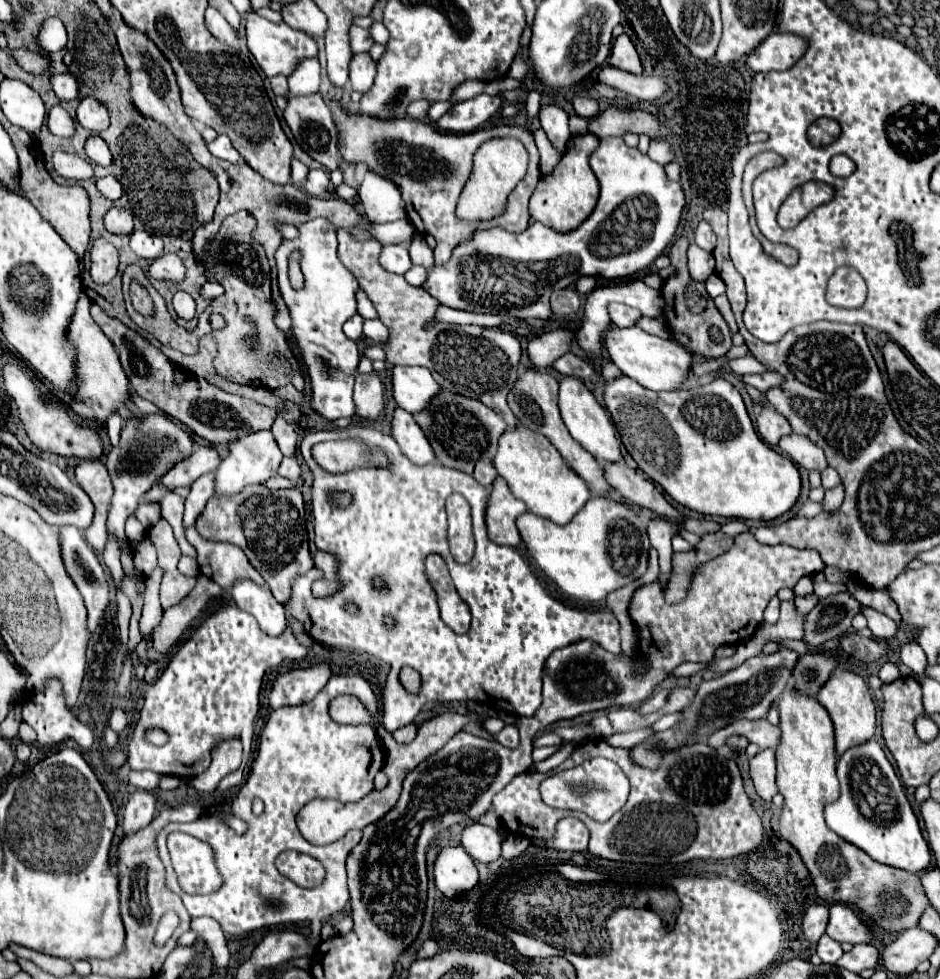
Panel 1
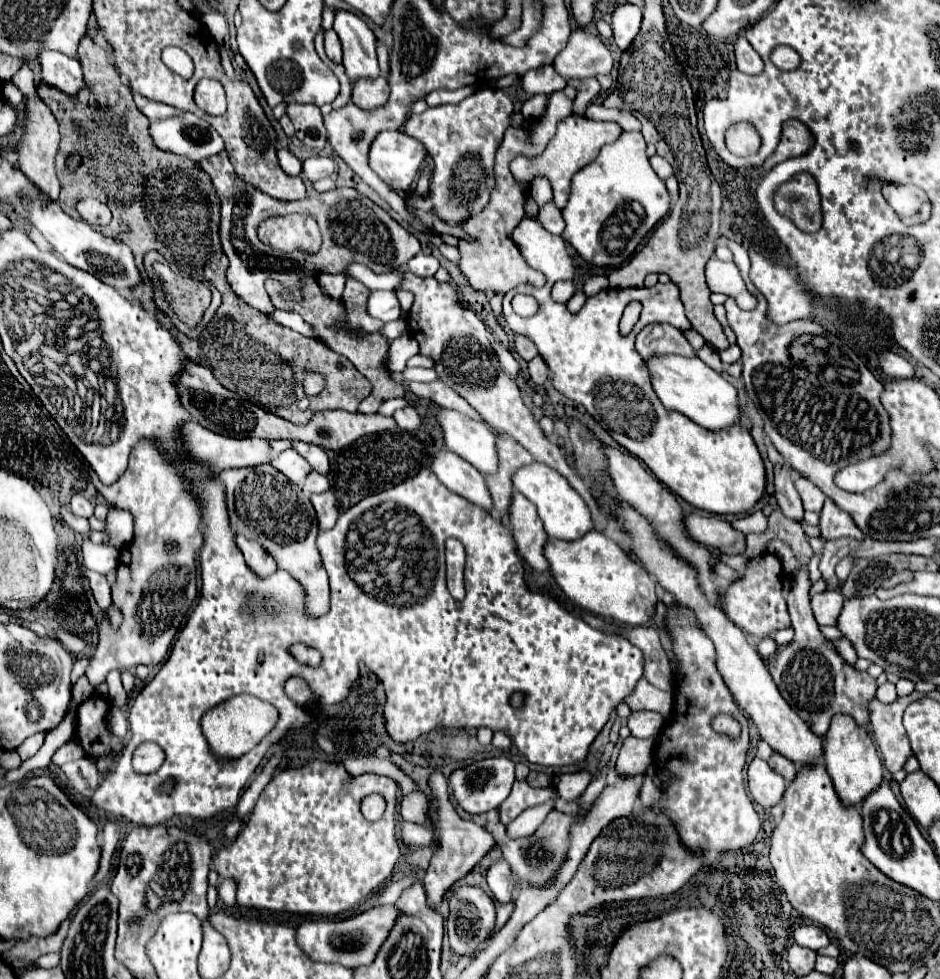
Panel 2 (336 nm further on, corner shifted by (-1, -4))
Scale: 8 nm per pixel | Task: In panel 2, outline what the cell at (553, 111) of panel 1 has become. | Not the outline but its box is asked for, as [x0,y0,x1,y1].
[521,65,567,95]

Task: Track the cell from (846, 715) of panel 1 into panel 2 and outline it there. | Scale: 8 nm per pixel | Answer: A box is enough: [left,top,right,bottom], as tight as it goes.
[823,715,883,807]

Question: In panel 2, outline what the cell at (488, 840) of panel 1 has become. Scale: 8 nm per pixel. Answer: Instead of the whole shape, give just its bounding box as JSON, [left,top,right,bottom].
[487,859,515,905]

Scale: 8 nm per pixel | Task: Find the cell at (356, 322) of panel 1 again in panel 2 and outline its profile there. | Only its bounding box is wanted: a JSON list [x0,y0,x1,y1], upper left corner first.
[369,291,401,321]

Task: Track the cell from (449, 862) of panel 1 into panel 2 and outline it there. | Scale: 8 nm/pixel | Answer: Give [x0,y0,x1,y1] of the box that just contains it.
[447,887,495,957]

